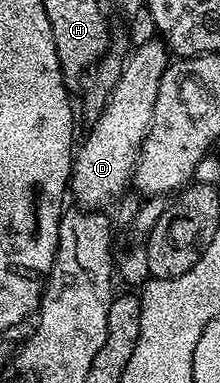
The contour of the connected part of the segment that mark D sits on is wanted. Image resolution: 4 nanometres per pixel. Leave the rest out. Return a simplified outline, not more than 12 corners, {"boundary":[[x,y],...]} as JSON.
{"boundary":[[171,53],[122,63],[73,157],[71,196],[101,210],[130,187]]}

